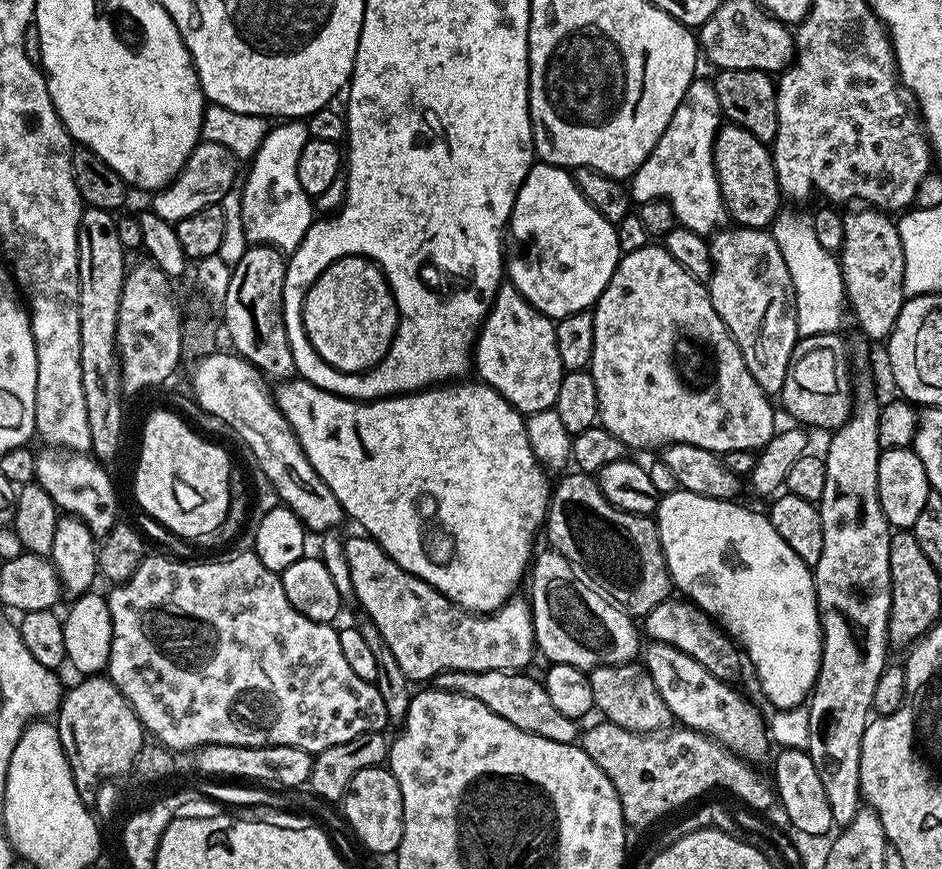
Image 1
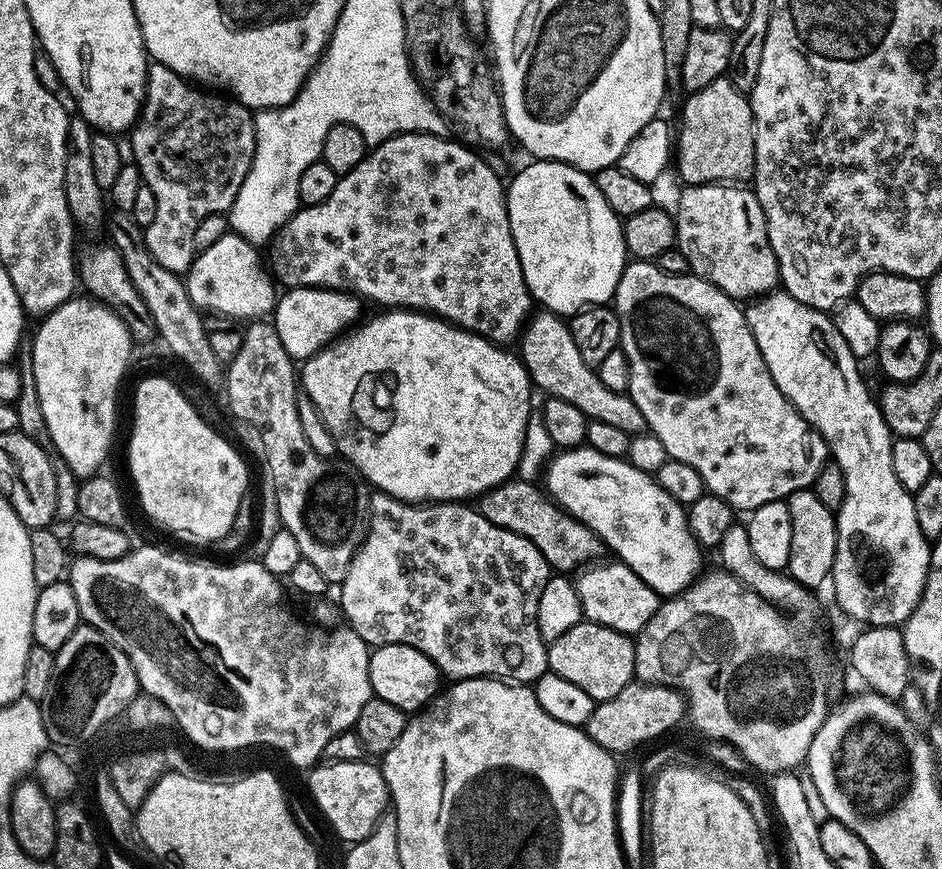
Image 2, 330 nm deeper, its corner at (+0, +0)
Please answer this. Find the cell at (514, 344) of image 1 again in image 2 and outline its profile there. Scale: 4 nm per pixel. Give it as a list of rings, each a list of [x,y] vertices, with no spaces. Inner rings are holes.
[[[407,132],[390,138],[385,144],[375,145],[364,160],[358,162],[358,166],[354,166],[354,170],[337,179],[334,190],[330,190],[330,198],[301,207],[278,229],[270,241],[270,247],[267,249],[269,252],[266,252],[267,267],[281,285],[284,283],[285,289],[338,288],[341,292],[353,293],[365,301],[373,300],[376,304],[384,304],[380,306],[388,310],[427,312],[456,325],[457,328],[464,328],[467,332],[477,332],[493,344],[511,345],[511,340],[513,343],[519,337],[533,315],[534,301],[526,286],[526,278],[522,274],[522,262],[514,246],[508,221],[505,185],[503,183],[500,185],[495,170],[482,157],[475,156],[472,152],[475,151],[465,146],[459,139],[431,136],[425,132]]]

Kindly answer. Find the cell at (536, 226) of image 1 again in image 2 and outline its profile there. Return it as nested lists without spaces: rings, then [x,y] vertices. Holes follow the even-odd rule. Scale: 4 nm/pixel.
[[[536,160],[528,162],[524,169],[517,174],[506,188],[506,199],[508,201],[508,221],[510,230],[514,238],[514,246],[518,250],[518,258],[522,262],[522,274],[526,278],[526,286],[530,290],[533,301],[541,309],[555,312],[557,316],[571,318],[584,308],[593,306],[604,306],[609,303],[616,295],[616,287],[624,273],[624,266],[629,259],[628,251],[624,249],[624,225],[621,217],[606,206],[606,198],[602,198],[602,193],[598,191],[595,179],[589,173],[583,172],[580,168],[575,168],[572,164],[561,164],[558,160]]]

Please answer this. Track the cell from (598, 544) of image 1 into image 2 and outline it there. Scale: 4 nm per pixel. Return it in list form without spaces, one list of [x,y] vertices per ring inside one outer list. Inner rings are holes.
[[[513,478],[497,488],[491,488],[478,500],[478,511],[494,526],[502,526],[538,546],[549,569],[560,574],[572,574],[605,555],[604,543],[582,522],[564,511],[539,483]],[[576,568],[576,569],[575,569]],[[573,571],[573,572],[572,572]]]

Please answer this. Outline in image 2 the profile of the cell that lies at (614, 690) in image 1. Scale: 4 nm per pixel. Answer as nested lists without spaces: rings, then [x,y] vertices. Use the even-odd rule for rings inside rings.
[[[582,622],[548,644],[548,671],[558,674],[558,678],[566,678],[566,682],[574,682],[574,686],[586,690],[594,701],[609,700],[618,690],[633,683],[635,649],[631,635],[601,624]]]

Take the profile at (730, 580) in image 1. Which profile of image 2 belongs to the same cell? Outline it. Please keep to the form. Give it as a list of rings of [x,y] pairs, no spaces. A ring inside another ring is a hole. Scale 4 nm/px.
[[[581,446],[557,451],[548,461],[542,484],[549,496],[569,512],[578,522],[585,524],[604,543],[605,549],[621,564],[630,566],[646,586],[650,586],[661,598],[677,596],[689,588],[701,575],[700,555],[702,549],[688,528],[688,513],[685,505],[674,502],[662,486],[649,473],[638,470],[627,459],[598,454],[598,450]]]

